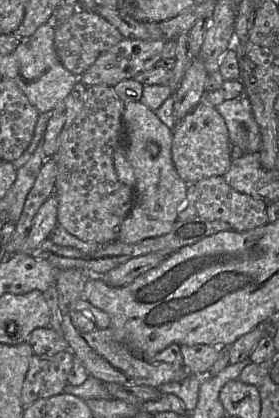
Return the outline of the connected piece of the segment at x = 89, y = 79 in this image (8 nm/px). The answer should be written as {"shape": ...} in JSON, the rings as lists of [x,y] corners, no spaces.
{"shape":[[[122,38],[100,54],[79,80],[86,86],[104,84],[112,87],[124,79],[130,79],[154,67],[162,58],[166,41],[168,39],[145,41]]]}

